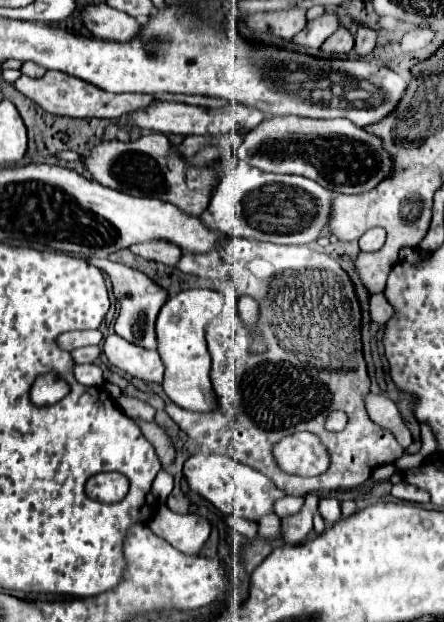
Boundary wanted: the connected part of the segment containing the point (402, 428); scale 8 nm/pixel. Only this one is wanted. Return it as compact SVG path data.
M369 393L369 397L367 397L367 413L369 413L373 423L377 423L383 429L391 431L395 435L395 439L399 441L399 445L403 445L407 449L412 444L411 432L407 429L407 425L403 423L397 405L389 397Z

